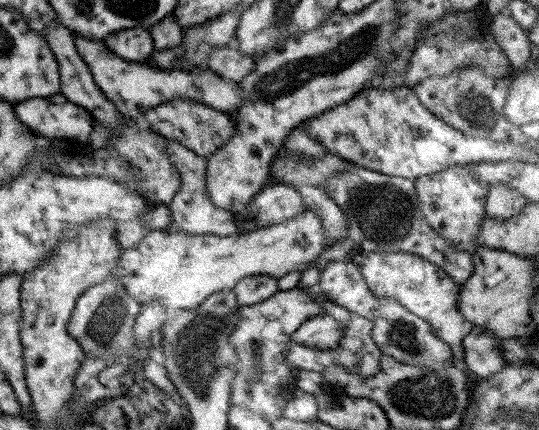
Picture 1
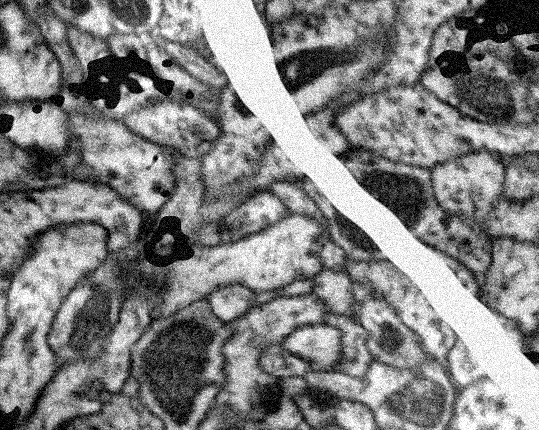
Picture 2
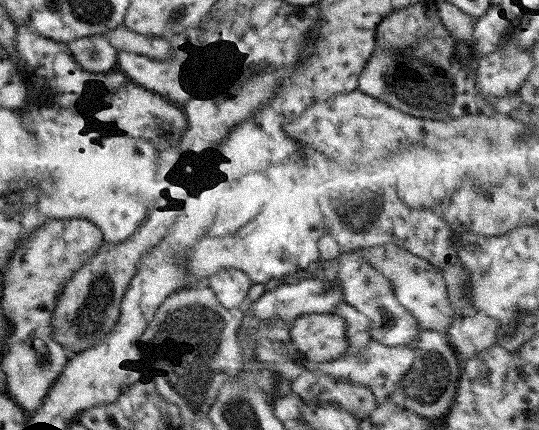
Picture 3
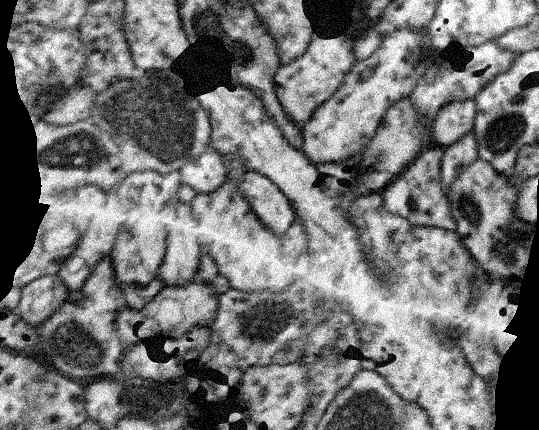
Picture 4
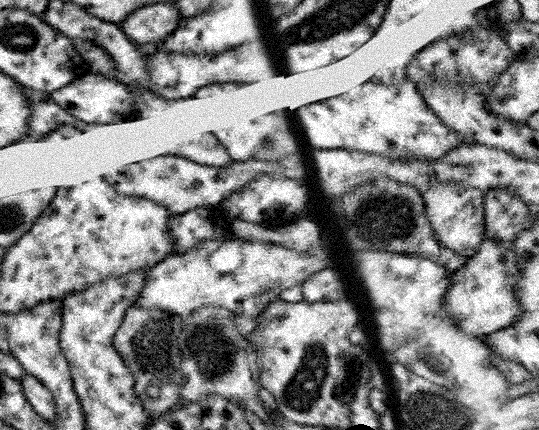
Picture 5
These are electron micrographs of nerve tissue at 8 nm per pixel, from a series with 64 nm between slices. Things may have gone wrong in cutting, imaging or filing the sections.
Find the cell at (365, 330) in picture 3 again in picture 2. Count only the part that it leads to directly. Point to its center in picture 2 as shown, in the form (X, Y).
(355, 357)

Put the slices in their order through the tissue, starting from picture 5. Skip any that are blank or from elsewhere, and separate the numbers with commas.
5, 1, 2, 3, 4

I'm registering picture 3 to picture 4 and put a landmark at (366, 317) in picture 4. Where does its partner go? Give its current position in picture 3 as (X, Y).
(306, 100)

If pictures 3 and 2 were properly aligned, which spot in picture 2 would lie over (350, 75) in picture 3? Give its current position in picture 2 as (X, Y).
(409, 72)

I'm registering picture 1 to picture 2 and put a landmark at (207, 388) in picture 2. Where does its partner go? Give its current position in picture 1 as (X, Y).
(229, 374)

